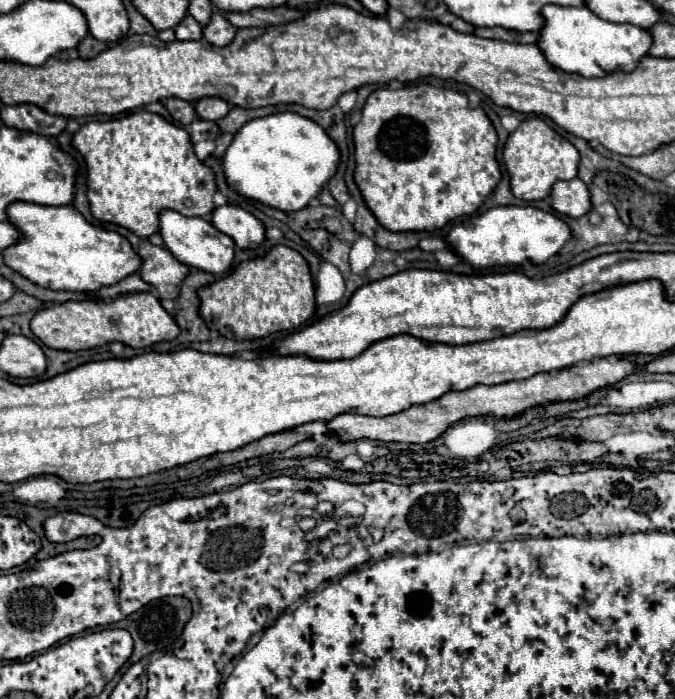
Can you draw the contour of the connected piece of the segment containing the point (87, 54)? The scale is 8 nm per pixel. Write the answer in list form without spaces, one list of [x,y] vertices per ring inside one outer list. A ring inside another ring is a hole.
[[[87,35],[87,37],[79,43],[77,49],[79,49],[79,57],[81,57],[81,59],[91,59],[91,57],[97,57],[103,49],[107,49],[107,45],[105,45],[103,41]]]

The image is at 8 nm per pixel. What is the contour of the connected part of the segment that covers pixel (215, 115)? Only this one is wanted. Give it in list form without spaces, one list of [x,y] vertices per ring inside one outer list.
[[[203,97],[195,105],[197,115],[207,121],[217,121],[217,119],[225,117],[229,113],[229,109],[231,109],[231,105],[227,101],[223,101],[221,97]]]

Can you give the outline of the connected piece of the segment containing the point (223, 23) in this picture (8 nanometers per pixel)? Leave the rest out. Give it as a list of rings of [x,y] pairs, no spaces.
[[[213,13],[209,25],[203,27],[203,37],[217,47],[227,47],[235,39],[235,33],[237,29],[221,13]]]

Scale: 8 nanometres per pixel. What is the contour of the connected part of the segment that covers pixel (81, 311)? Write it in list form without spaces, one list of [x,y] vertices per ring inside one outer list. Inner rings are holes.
[[[127,293],[119,295],[111,301],[67,301],[47,309],[41,309],[31,319],[31,331],[51,349],[61,351],[81,351],[95,349],[103,343],[119,341],[133,349],[145,349],[161,341],[175,339],[179,335],[179,327],[171,313],[163,309],[159,297],[153,293]]]

